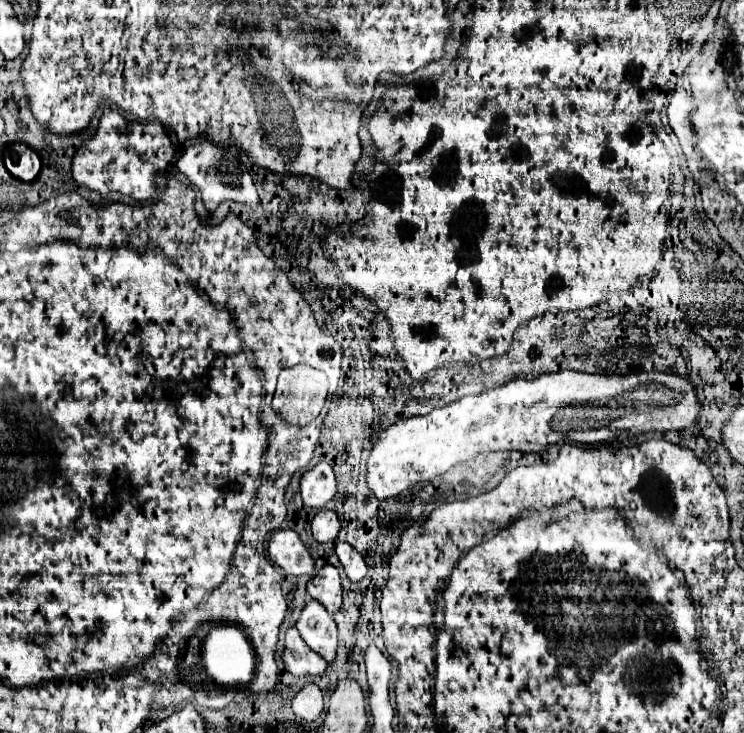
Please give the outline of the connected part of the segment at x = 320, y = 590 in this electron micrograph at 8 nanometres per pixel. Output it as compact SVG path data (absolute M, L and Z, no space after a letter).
M326 564L316 576L312 576L308 582L308 594L314 600L322 602L328 612L338 612L342 606L342 586L338 568Z

